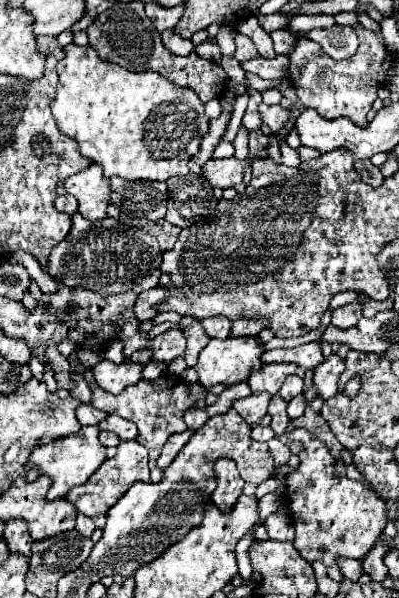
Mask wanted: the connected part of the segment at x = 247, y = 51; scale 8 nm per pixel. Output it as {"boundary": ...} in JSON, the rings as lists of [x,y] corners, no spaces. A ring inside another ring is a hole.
{"boundary":[[[234,33],[234,41],[236,41],[236,59],[242,63],[242,61],[248,61],[248,59],[252,59],[252,57],[256,57],[258,55],[258,51],[256,51],[256,47],[254,47],[254,43],[246,37],[246,35],[242,35],[242,33]]]}

